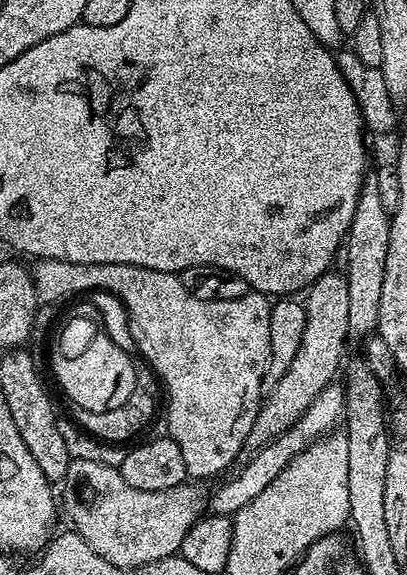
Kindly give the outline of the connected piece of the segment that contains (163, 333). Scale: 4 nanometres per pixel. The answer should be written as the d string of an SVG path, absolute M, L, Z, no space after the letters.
M39 259L29 268L39 304L62 303L73 295L85 291L107 291L122 302L126 319L130 322L130 335L138 351L150 362L150 367L162 378L170 408L166 423L170 426L169 438L180 445L187 476L194 481L207 481L221 473L225 467L235 466L234 458L243 454L248 433L258 416L264 398L262 378L270 360L268 317L271 300L253 290L236 301L200 301L184 289L181 278L173 271L144 269L123 263L73 263L55 259Z

